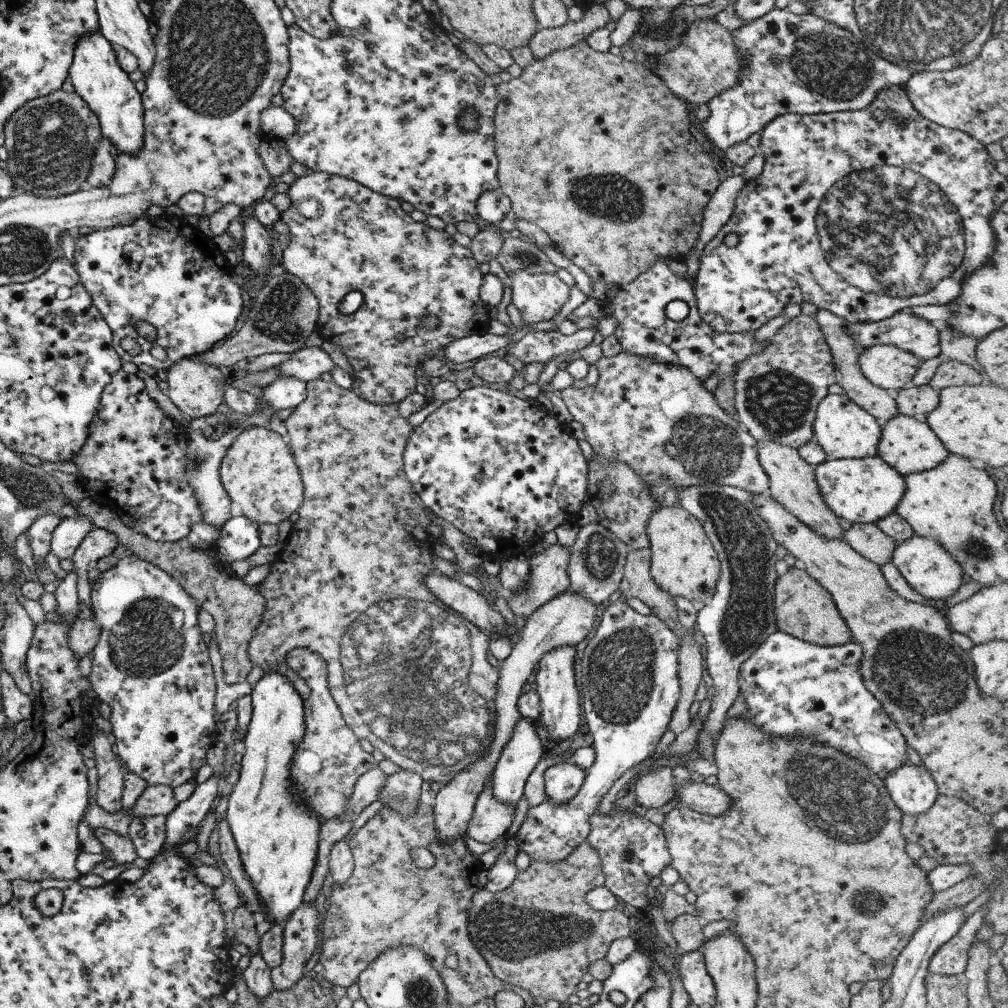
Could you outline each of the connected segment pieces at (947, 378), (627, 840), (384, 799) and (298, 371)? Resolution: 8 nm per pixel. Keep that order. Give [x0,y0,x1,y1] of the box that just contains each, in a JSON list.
[[929,358,986,391],[586,808,671,912],[377,770,422,816],[276,347,334,382]]

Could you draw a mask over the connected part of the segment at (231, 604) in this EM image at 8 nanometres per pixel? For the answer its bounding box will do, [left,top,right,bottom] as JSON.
[64,496,265,684]

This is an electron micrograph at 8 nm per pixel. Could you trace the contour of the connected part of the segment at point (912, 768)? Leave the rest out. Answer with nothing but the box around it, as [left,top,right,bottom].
[883,762,939,814]

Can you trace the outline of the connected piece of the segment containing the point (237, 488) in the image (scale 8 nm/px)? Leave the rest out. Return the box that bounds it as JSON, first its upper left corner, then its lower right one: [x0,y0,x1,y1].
[220,427,304,524]

